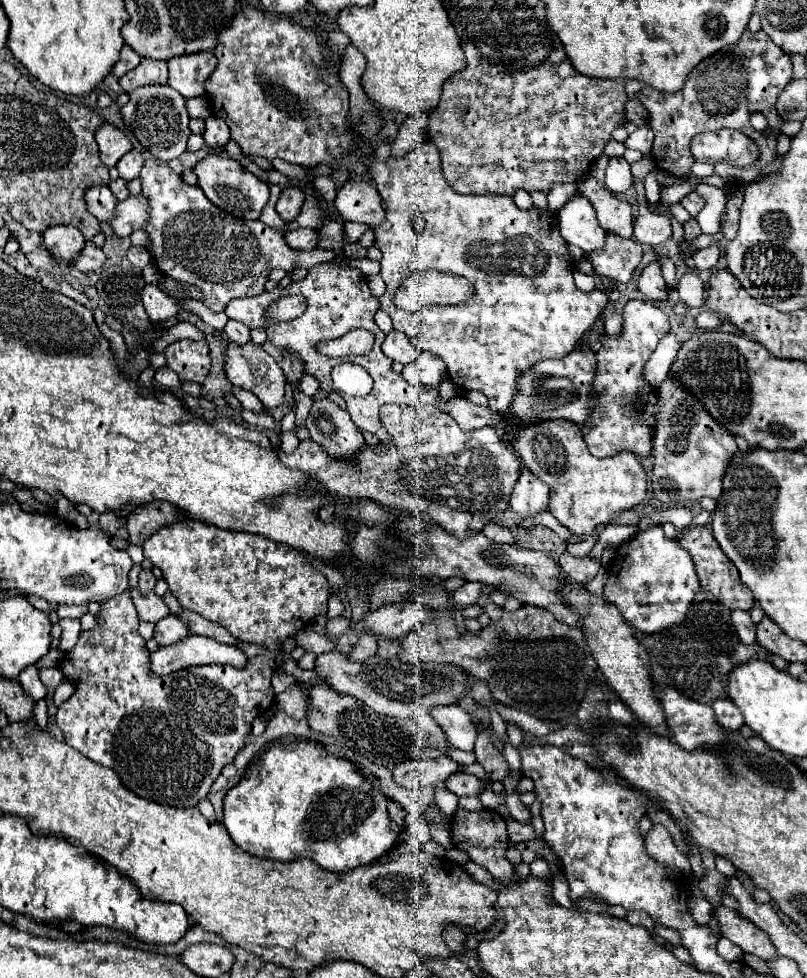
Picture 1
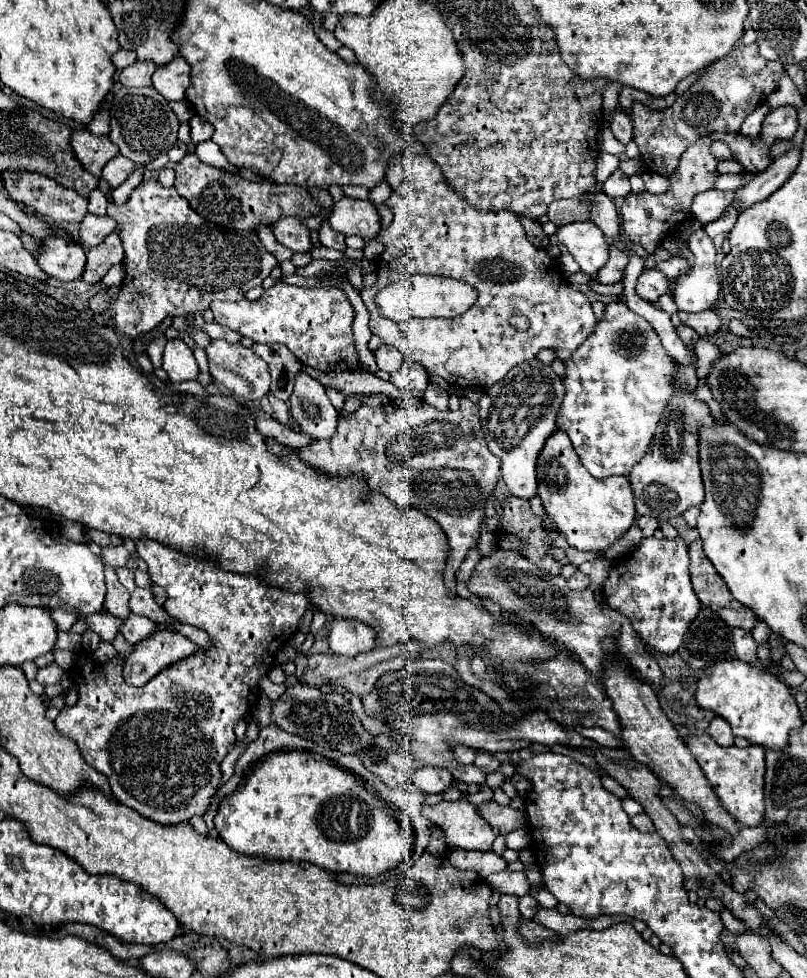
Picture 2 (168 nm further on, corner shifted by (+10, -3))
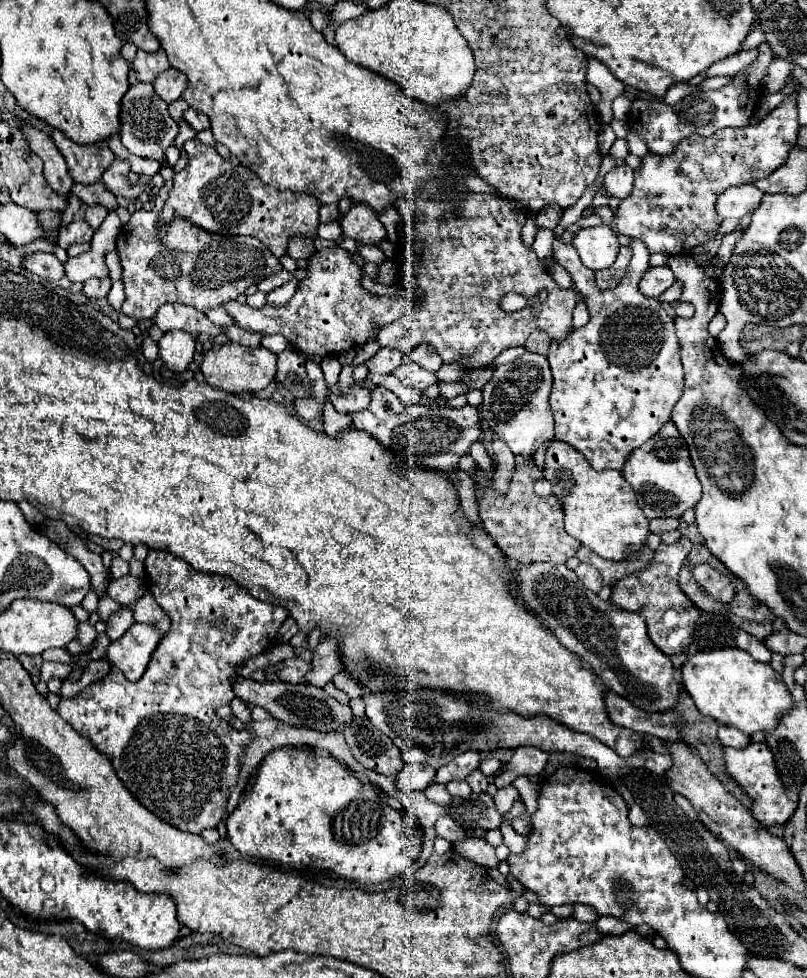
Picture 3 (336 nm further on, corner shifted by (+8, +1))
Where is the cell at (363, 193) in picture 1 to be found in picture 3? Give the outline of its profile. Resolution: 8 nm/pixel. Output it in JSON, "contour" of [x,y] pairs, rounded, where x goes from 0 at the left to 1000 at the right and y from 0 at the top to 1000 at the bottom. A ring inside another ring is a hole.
{"contour":[[[437,210],[420,228],[425,238],[442,248],[470,251],[477,244],[477,232],[472,230],[467,218],[457,214],[457,210]]]}

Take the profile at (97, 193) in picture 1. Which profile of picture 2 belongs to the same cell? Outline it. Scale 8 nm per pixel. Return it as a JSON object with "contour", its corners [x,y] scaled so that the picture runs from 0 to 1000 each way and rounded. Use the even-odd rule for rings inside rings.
{"contour":[[[4,177],[1,179],[11,199],[21,206],[29,206],[31,210],[38,210],[48,220],[68,226],[68,228],[100,228],[100,224],[108,218],[108,201],[98,199],[95,195],[88,195],[73,187],[68,187],[66,183],[58,183],[56,179],[46,179],[46,177]]]}

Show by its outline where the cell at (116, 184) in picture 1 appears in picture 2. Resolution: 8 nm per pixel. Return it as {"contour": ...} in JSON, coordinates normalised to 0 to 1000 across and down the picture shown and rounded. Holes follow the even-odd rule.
{"contour":[[[120,191],[118,195],[113,195],[113,201],[110,201],[110,218],[118,218],[118,220],[130,220],[133,216],[133,203],[130,203],[130,197]]]}

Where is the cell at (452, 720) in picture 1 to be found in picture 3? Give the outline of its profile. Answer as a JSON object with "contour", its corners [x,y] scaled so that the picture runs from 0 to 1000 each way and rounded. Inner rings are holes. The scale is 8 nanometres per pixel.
{"contour":[[[576,768],[551,784],[542,786],[539,799],[542,801],[556,801],[561,797],[576,797],[584,788],[594,784],[594,768]]]}

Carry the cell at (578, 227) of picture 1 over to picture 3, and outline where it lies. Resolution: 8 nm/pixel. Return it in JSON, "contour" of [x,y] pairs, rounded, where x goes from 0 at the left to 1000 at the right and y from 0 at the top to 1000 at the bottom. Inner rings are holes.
{"contour":[[[742,230],[720,234],[710,244],[710,253],[730,275],[742,277],[760,271],[770,251],[765,238],[755,230]]]}

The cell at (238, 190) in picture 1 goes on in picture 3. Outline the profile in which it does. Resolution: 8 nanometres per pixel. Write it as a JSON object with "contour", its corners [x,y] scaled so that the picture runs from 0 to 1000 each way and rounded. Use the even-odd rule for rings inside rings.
{"contour":[[[237,142],[229,146],[232,171],[214,181],[214,191],[197,218],[197,234],[217,222],[237,226],[242,232],[274,240],[311,240],[318,242],[343,265],[356,259],[361,242],[393,244],[395,212],[388,199],[368,199],[361,195],[341,195],[331,191],[299,167],[276,163],[261,148]]]}

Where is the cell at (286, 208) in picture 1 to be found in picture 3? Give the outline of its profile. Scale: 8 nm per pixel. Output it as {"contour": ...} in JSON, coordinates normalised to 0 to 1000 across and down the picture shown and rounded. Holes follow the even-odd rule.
{"contour":[[[363,244],[358,248],[358,261],[363,265],[383,265],[390,259],[390,251],[383,244]]]}

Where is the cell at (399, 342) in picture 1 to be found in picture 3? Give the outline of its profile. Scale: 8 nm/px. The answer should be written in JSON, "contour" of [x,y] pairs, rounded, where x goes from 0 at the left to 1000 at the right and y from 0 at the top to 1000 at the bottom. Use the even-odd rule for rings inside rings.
{"contour":[[[472,357],[465,365],[455,367],[452,373],[457,377],[457,381],[487,381],[499,369],[504,367],[504,363],[499,359],[489,359],[489,357]]]}

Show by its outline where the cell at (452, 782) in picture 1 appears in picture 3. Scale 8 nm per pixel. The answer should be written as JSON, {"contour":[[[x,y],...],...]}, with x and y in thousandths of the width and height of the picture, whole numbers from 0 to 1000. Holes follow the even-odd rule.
{"contour":[[[502,782],[494,792],[489,794],[492,807],[504,811],[504,809],[524,809],[529,807],[539,797],[539,786],[532,782]]]}

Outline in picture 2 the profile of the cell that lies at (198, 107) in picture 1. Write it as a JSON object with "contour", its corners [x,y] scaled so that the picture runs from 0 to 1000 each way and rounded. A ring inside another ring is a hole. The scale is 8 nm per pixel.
{"contour":[[[217,103],[217,105],[209,105],[209,107],[217,113],[217,118],[219,118],[222,124],[234,124],[242,118],[239,109],[234,107],[234,103]]]}

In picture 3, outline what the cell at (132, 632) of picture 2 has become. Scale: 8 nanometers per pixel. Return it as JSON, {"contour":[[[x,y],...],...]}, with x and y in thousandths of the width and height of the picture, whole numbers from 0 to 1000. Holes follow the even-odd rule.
{"contour":[[[147,623],[143,625],[133,635],[130,635],[133,643],[130,643],[130,649],[143,655],[147,653],[162,639],[165,639],[165,627],[160,623]]]}

